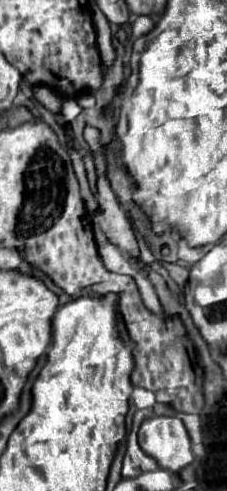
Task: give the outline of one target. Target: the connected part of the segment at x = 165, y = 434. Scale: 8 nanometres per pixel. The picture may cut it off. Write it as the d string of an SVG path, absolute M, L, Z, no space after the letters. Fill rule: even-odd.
M149 417L139 429L139 445L171 473L193 463L191 439L179 417Z

